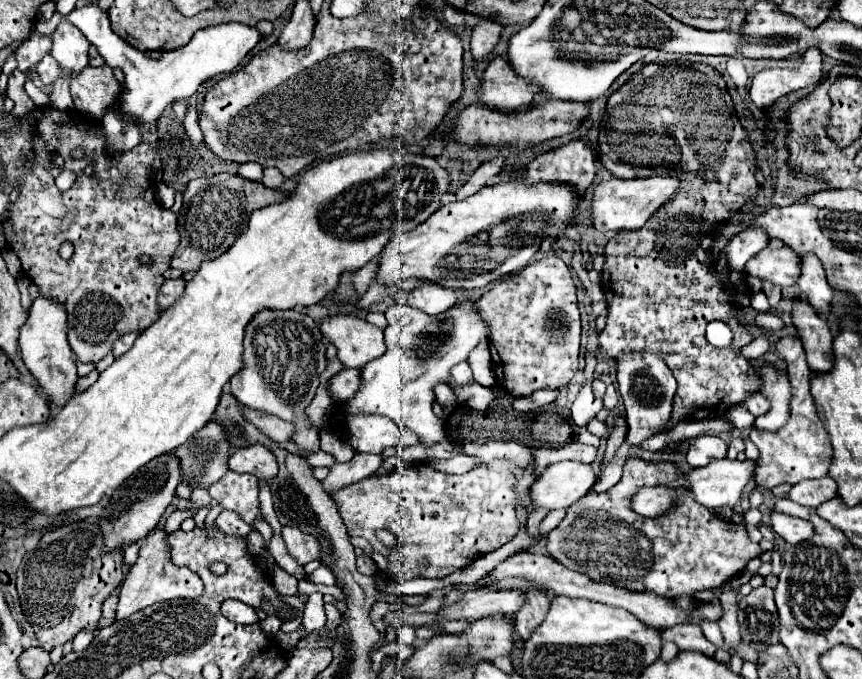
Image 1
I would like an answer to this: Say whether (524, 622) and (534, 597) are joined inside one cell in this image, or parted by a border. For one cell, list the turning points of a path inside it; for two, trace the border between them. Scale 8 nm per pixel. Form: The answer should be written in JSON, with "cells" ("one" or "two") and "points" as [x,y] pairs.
{"cells":"one","points":[[531,609]]}

